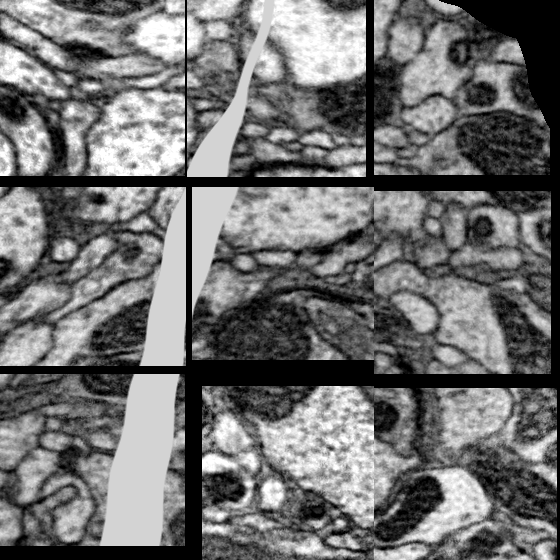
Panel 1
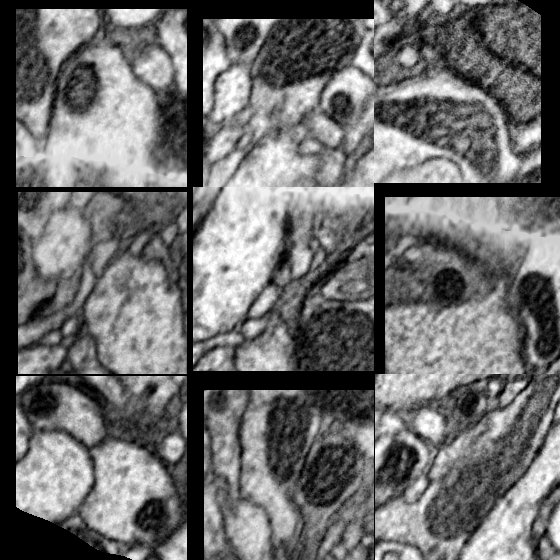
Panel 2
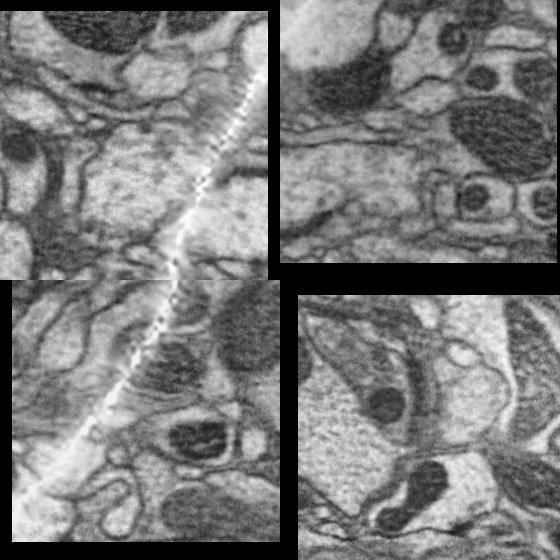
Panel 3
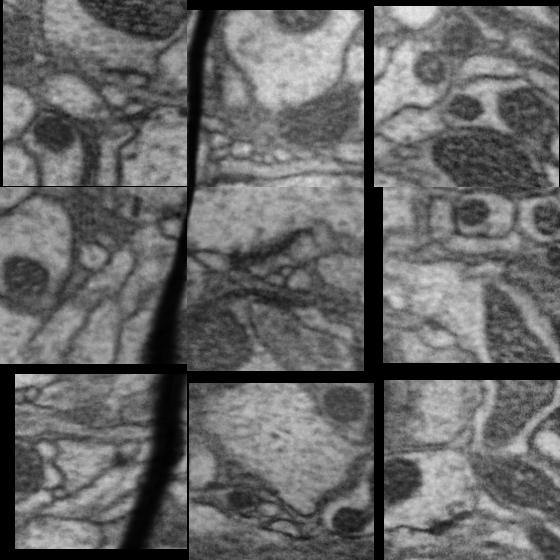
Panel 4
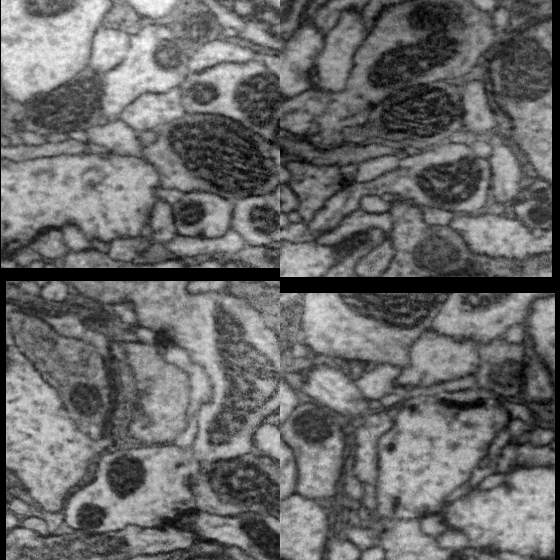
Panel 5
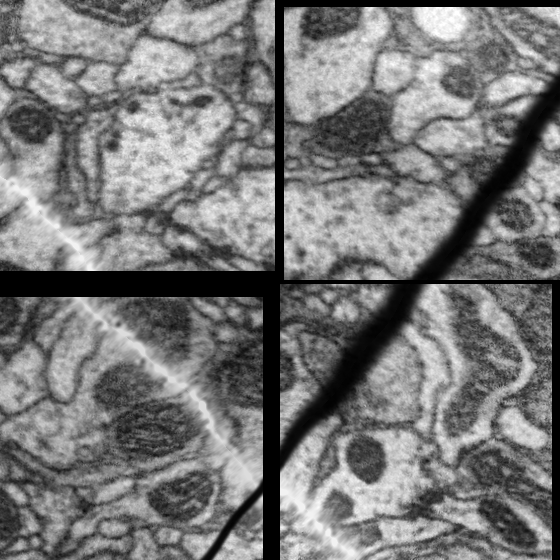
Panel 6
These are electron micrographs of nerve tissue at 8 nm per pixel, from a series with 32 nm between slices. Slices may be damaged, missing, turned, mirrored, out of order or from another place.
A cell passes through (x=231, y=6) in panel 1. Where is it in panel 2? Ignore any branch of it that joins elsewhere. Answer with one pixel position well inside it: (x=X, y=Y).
(x=30, y=175)

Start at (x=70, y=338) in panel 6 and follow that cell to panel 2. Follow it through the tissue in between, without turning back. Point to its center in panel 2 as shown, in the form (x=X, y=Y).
(x=248, y=527)

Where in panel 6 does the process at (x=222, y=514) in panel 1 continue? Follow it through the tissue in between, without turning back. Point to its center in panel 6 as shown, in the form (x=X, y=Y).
(x=164, y=537)

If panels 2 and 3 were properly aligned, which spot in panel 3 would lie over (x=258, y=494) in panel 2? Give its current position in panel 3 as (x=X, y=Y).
(x=94, y=337)

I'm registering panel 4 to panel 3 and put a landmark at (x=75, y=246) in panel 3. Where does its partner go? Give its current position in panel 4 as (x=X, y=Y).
(x=112, y=222)

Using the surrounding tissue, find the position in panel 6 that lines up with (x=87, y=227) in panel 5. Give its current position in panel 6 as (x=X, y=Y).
(x=390, y=259)

